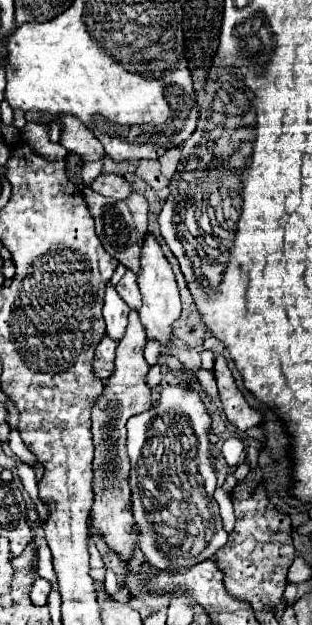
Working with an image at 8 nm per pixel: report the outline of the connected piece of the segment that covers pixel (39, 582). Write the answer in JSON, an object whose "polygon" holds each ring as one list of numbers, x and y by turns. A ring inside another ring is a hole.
{"polygon":[[37,578,31,588,31,602,33,604,45,604,47,596,51,592,51,584,45,578]]}

